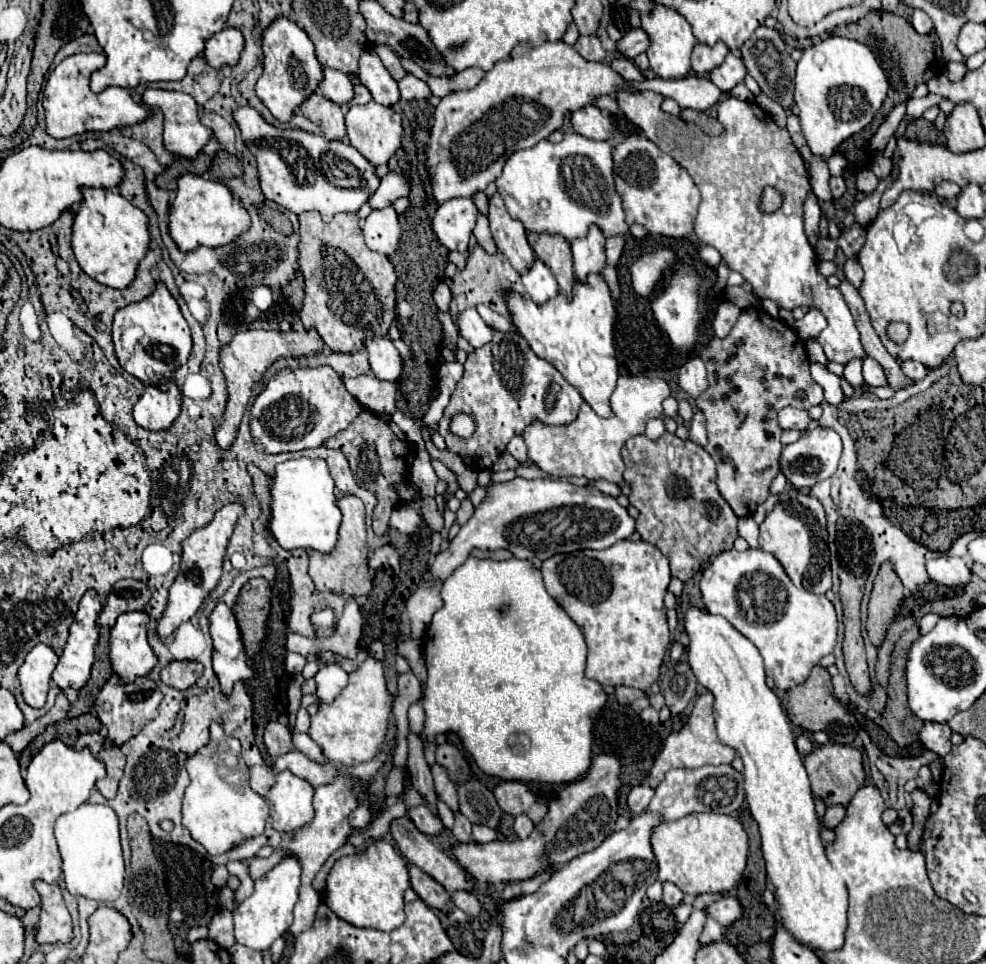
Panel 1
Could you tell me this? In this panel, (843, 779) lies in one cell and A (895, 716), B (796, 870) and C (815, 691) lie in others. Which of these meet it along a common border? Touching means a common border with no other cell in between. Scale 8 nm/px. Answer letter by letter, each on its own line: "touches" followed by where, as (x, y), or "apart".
A: apart
B: touches (808, 777)
C: touches (842, 743)

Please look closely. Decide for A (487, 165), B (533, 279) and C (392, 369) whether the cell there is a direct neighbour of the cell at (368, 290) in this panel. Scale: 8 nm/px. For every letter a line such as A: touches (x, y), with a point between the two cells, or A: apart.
A: apart
B: apart
C: touches (372, 338)

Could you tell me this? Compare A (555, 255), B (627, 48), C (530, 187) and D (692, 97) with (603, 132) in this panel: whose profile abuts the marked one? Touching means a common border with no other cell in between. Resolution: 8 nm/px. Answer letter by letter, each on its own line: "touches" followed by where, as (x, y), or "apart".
A: apart
B: apart
C: touches (590, 138)
D: apart

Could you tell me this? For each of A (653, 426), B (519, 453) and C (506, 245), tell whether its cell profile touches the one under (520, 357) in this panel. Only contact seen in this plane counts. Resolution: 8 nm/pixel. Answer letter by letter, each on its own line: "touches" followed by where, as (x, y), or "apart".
A: apart
B: touches (510, 440)
C: apart

